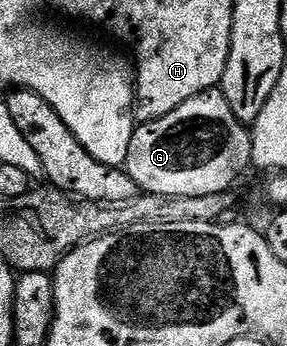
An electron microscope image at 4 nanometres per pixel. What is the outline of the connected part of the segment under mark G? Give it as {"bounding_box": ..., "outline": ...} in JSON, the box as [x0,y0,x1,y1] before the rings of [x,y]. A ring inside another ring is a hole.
{"bounding_box":[125,89,251,196],"outline":[[[213,89],[185,100],[161,120],[136,125],[125,169],[145,194],[213,196],[228,193],[251,165],[251,131],[233,116],[229,100]]]}

